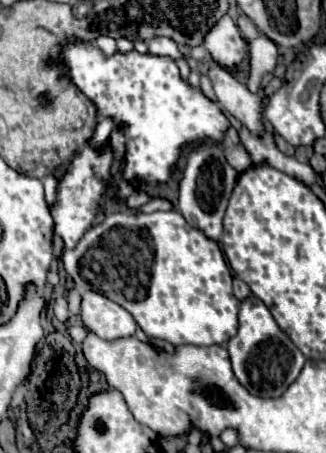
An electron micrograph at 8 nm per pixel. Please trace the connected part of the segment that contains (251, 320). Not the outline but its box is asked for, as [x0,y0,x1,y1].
[226,296,306,398]

